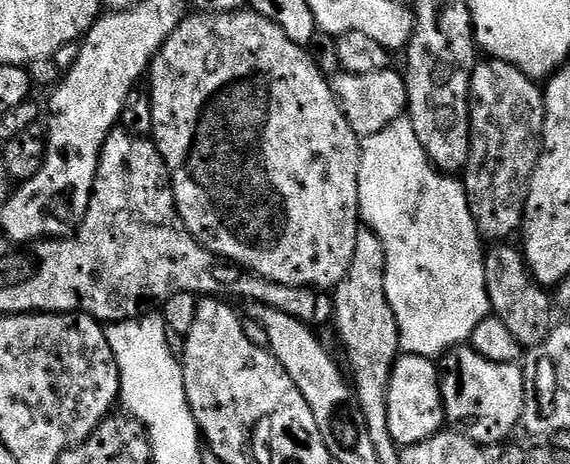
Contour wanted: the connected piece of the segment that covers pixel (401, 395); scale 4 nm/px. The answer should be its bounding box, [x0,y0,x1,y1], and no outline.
[385,354,446,448]

